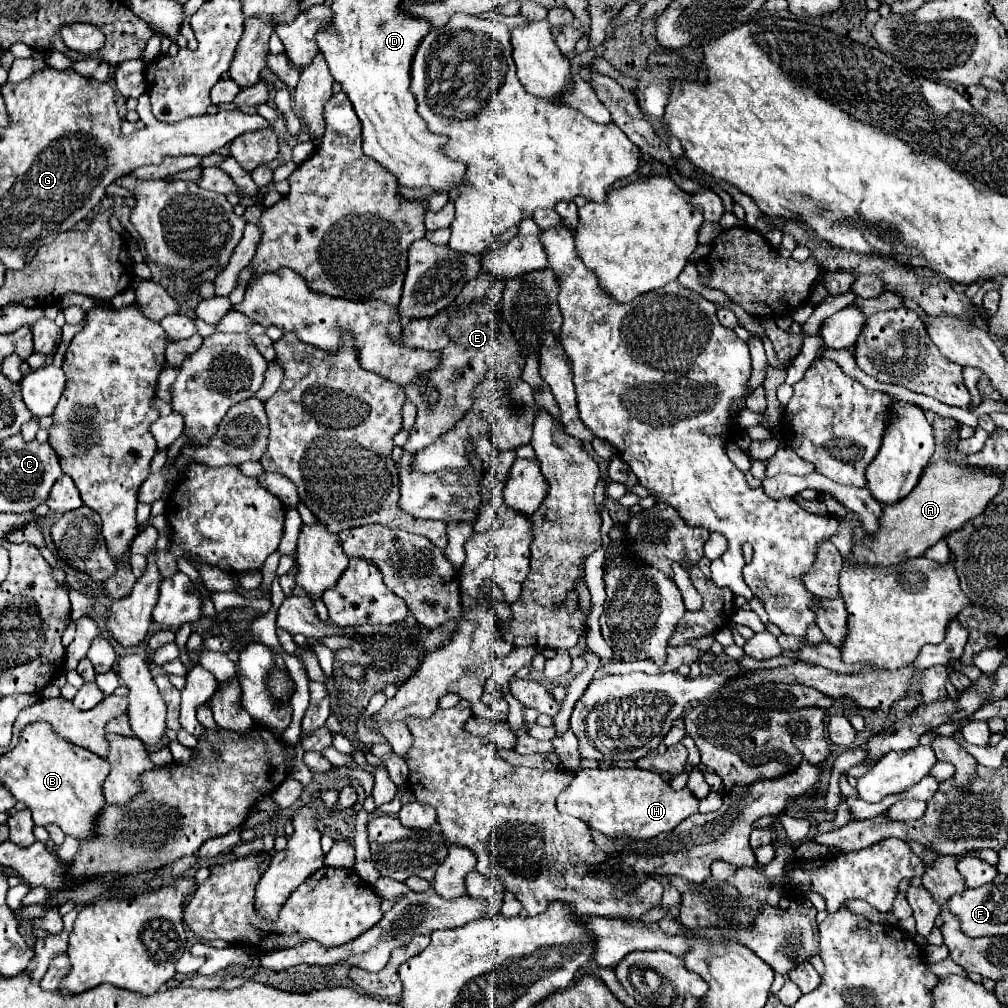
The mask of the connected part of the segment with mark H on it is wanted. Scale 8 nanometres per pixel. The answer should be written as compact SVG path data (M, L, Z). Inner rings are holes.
M584 768L580 770L572 784L558 796L556 808L562 814L570 814L590 828L612 836L612 838L632 838L648 840L660 832L670 832L676 824L698 812L698 798L688 790L672 790L660 774L640 770L640 768Z

